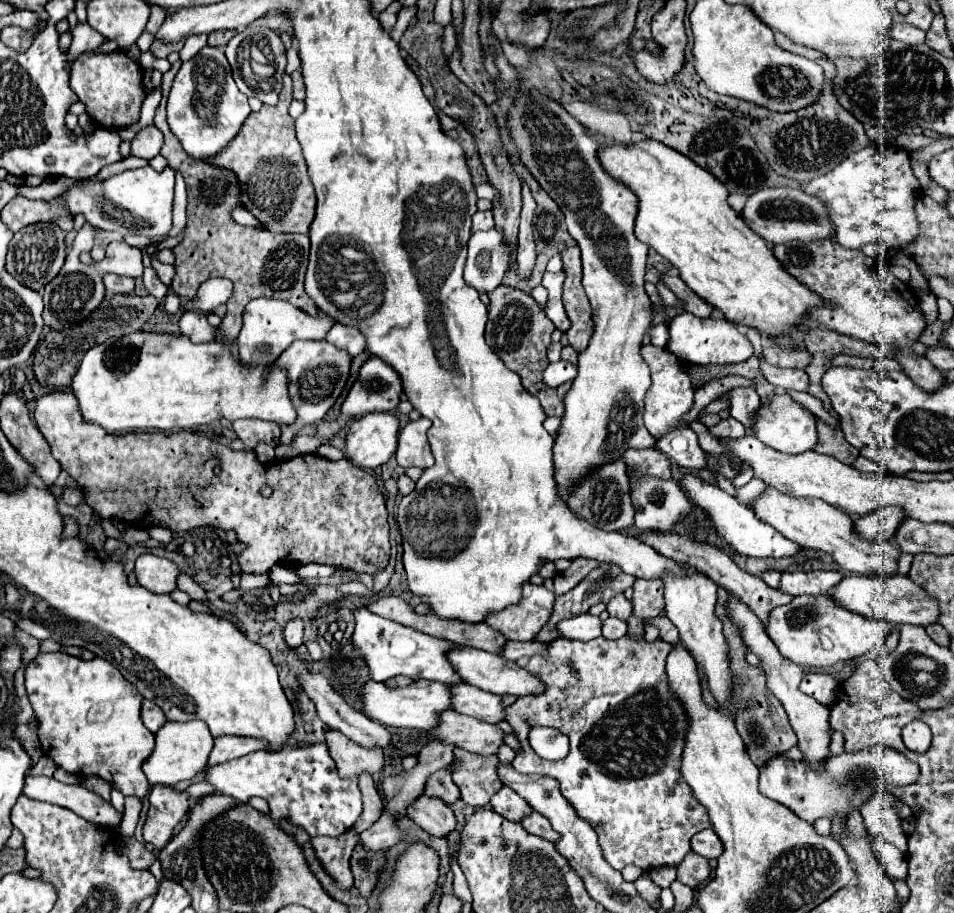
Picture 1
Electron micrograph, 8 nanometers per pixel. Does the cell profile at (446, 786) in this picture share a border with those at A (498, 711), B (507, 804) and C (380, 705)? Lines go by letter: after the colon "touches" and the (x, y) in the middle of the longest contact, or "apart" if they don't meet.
A: apart
B: apart
C: apart

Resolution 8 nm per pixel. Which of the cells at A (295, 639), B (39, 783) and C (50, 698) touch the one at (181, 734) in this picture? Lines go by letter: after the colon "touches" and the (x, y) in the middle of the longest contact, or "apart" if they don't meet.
A: apart
B: apart
C: touches (145, 761)

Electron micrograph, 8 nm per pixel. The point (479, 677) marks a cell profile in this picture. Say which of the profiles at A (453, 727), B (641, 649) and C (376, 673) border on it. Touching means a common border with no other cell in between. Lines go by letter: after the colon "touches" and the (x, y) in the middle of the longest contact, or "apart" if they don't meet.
A: apart
B: touches (533, 674)
C: touches (452, 666)

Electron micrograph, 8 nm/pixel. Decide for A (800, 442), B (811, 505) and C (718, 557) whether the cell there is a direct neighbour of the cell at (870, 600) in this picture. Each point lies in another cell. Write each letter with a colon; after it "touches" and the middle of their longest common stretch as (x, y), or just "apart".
A: apart
B: touches (871, 575)
C: apart

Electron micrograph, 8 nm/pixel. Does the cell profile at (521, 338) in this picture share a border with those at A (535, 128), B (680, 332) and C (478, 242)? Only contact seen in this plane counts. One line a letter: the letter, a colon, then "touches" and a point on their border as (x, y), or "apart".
A: touches (564, 408)
B: apart
C: touches (493, 289)

